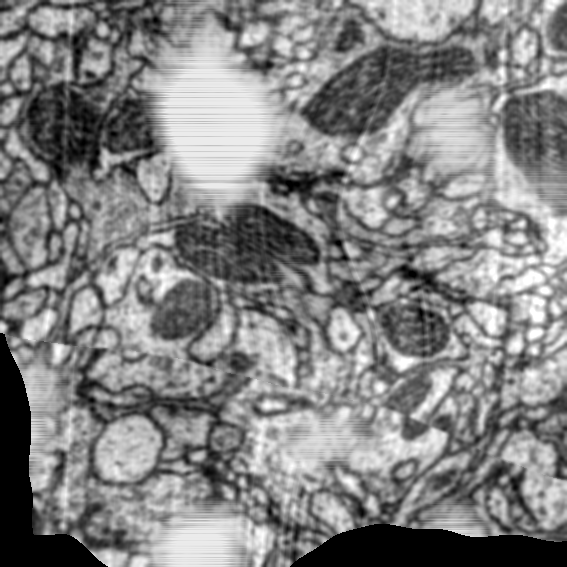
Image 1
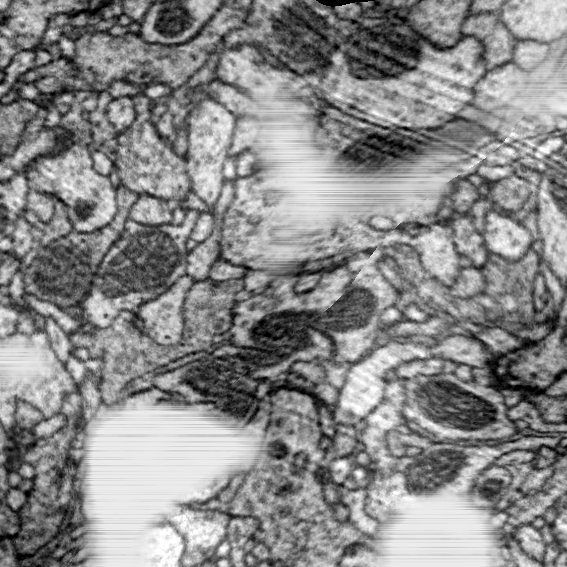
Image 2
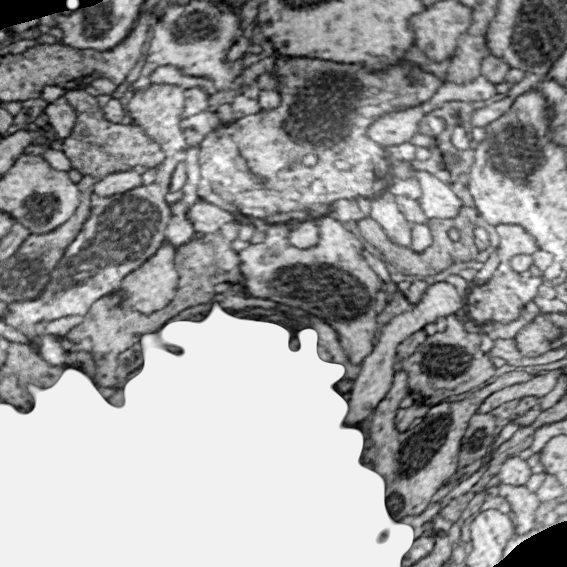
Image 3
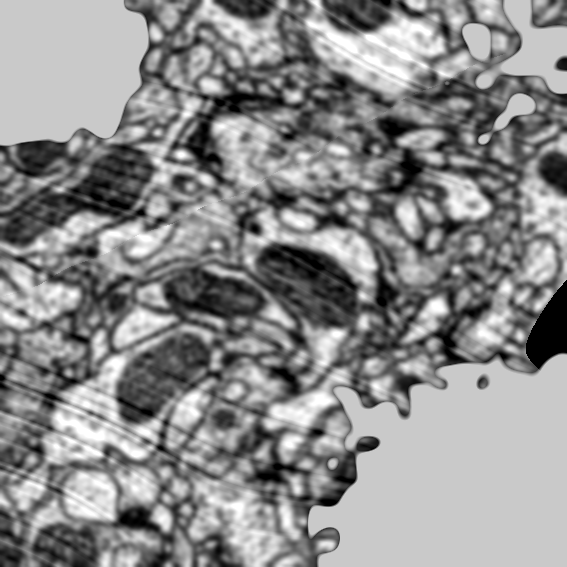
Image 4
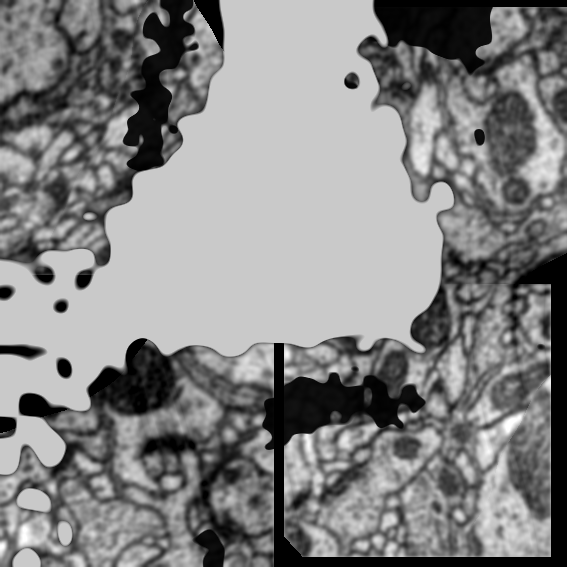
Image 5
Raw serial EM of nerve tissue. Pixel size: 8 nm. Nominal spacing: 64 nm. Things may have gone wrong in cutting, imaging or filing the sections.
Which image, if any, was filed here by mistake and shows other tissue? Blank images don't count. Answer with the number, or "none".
none

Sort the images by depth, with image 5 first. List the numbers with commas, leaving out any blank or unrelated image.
5, 4, 3, 2, 1

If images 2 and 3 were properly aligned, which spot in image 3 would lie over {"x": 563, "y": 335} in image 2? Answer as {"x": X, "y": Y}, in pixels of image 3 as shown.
{"x": 508, "y": 270}

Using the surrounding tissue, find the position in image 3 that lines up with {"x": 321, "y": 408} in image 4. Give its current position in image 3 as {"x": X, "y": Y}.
{"x": 364, "y": 412}

